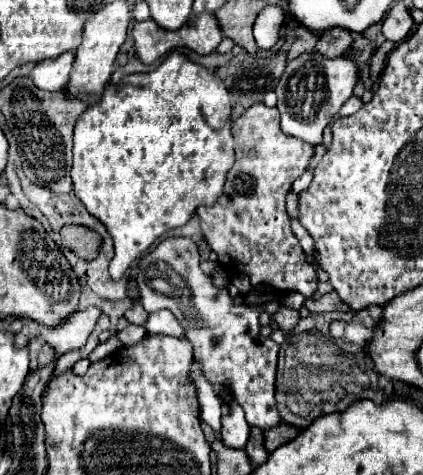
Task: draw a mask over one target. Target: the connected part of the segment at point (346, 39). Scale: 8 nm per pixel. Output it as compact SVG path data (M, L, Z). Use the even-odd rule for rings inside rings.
M332 28L326 30L318 42L316 42L316 52L320 52L326 58L340 58L352 44L352 36L344 28Z

